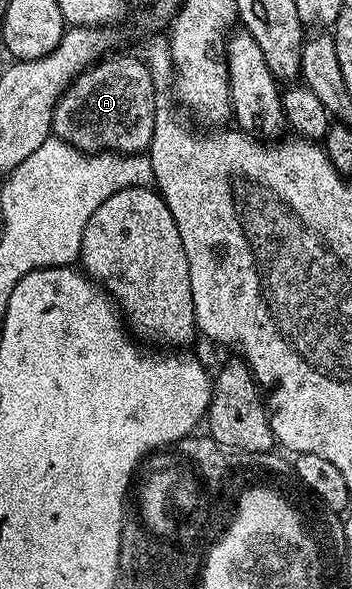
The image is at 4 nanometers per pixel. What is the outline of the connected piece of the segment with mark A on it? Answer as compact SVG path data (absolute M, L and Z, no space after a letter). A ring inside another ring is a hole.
M109 54L98 63L87 67L76 80L62 93L56 102L52 118L52 135L66 141L79 151L99 153L144 153L147 152L150 141L154 137L154 117L156 116L157 89L152 80L150 69L143 58L132 55Z

